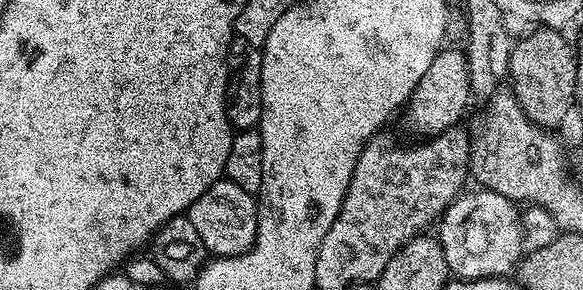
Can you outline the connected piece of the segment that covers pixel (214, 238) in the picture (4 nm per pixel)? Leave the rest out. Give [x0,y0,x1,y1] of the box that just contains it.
[187,179,257,257]

